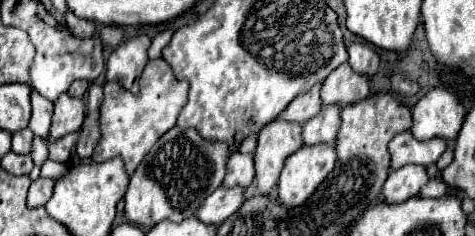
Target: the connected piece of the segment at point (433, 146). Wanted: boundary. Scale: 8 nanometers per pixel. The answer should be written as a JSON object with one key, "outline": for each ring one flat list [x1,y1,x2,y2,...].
{"outline":[[410,131,398,133,390,141,392,169,400,169,404,165,430,165,436,163,438,157,448,149,448,141,434,137,430,141,418,141]]}

